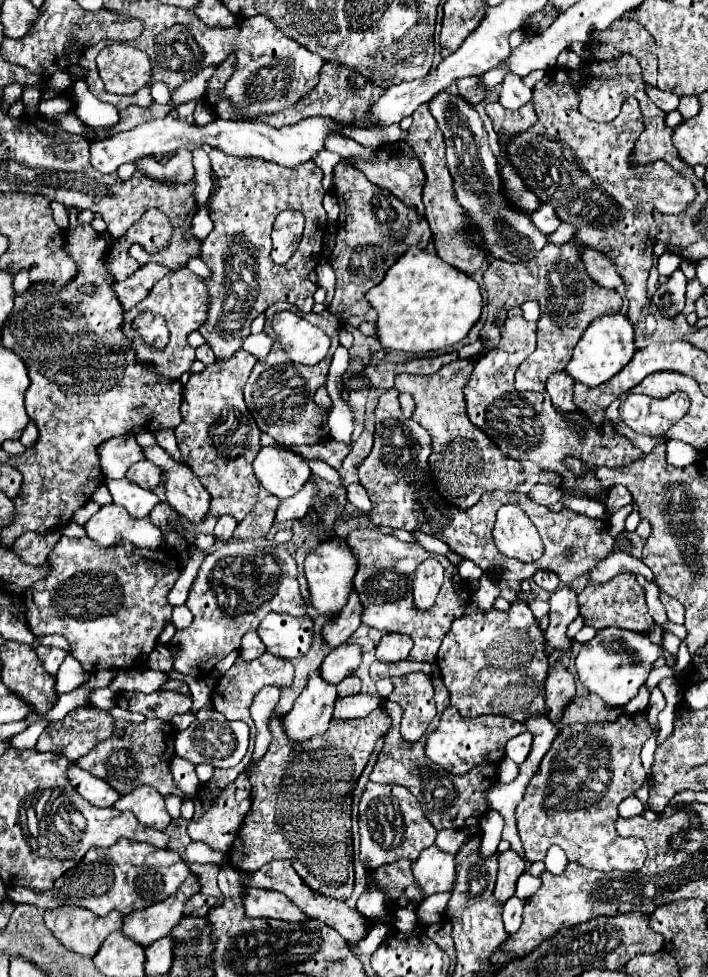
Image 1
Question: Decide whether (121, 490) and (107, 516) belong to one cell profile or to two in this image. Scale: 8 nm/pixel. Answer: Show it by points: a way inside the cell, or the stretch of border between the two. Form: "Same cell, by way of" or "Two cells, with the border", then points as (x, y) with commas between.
Two cells, with the border (113, 502), (116, 505), (122, 506), (132, 517), (142, 518), (149, 516)

